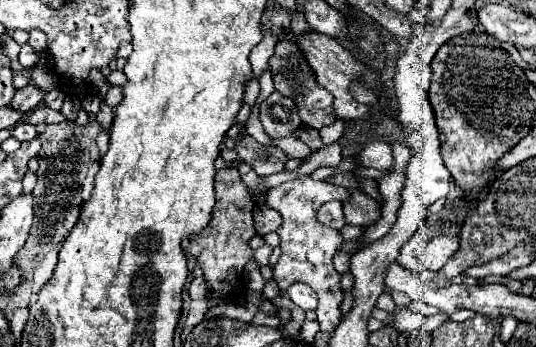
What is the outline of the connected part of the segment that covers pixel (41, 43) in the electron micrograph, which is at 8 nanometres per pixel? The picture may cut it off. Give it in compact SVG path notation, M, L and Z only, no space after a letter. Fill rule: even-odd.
M29 30L29 34L31 34L29 44L33 46L35 52L41 52L41 50L47 48L47 36L45 36L45 32L41 32L41 30Z

